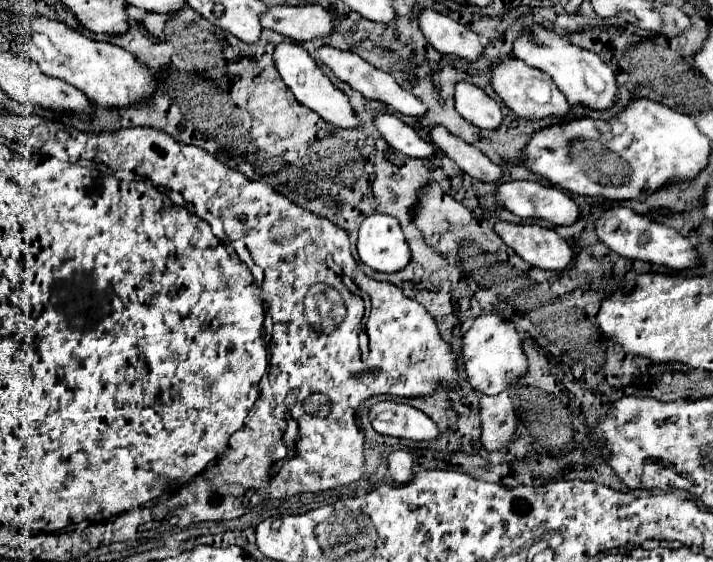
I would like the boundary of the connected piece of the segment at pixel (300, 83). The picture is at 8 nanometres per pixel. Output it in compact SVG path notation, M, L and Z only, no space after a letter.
M285 41L275 49L273 57L275 57L277 71L281 73L281 79L285 81L285 85L291 89L291 93L295 95L295 99L301 105L309 107L311 111L315 111L317 115L321 115L327 123L331 123L335 127L343 127L343 129L359 129L361 127L361 121L357 119L357 113L351 107L349 97L331 83L331 79L321 71L321 67L315 63L315 59L301 45Z

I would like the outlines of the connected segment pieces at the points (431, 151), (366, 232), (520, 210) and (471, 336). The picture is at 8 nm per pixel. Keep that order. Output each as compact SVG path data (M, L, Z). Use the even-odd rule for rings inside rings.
M379 113L375 117L375 125L381 131L381 135L387 139L387 143L413 159L433 159L437 157L439 149L435 147L435 143L431 143L429 139L423 139L413 127L409 127L407 123L403 123L399 117L395 115L387 115L387 113Z
M373 213L361 223L357 253L365 265L383 273L401 271L411 261L399 221L383 213Z
M537 181L503 183L495 197L521 219L545 219L553 225L573 225L581 217L579 205L565 191L545 187Z
M483 313L475 319L473 327L463 335L461 361L465 361L469 383L485 395L505 391L527 373L527 355L521 347L521 339L513 323L499 313Z

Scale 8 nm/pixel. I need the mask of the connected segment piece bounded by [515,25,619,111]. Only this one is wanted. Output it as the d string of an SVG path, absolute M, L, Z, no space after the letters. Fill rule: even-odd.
M535 25L535 35L521 35L519 39L515 39L515 55L527 65L549 73L553 83L559 87L561 93L565 93L571 105L585 105L589 109L605 111L611 109L619 99L615 71L597 53L567 43L565 37L553 33L551 29Z

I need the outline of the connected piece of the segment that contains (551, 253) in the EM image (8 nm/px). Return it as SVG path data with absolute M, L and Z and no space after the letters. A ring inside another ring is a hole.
M499 221L495 233L529 265L539 269L563 271L575 257L573 247L555 233L539 225L515 225Z

